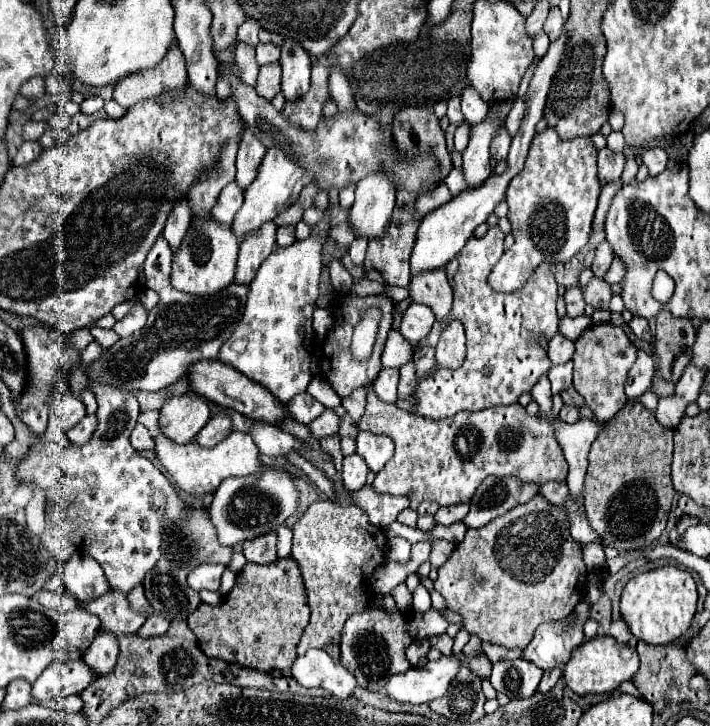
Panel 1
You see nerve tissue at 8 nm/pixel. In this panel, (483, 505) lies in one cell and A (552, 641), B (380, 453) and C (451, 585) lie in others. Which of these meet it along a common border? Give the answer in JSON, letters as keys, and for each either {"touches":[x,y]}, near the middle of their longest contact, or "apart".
{"A":"apart","B":"apart","C":{"touches":[503,513]}}

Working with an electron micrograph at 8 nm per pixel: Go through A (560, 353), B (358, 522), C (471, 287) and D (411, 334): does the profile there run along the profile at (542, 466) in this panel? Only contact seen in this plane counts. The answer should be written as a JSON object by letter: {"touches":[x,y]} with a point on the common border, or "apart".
{"A":"apart","B":"apart","C":{"touches":[462,411]},"D":"apart"}

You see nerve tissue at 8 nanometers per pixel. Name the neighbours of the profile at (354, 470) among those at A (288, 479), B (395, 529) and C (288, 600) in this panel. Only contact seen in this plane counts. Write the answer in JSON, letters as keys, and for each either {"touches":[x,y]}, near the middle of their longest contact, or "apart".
{"A":"apart","B":"apart","C":"apart"}

